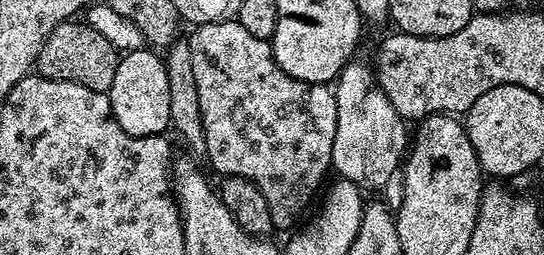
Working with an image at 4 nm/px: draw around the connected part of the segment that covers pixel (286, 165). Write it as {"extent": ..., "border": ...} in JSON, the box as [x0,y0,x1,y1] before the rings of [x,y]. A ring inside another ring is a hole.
{"extent":[188,20,338,230],"border":[[[239,20],[215,21],[205,25],[197,25],[191,30],[192,37],[188,41],[188,46],[194,59],[194,83],[198,83],[198,107],[202,107],[202,127],[204,128],[204,153],[208,161],[224,177],[245,177],[250,179],[266,195],[266,203],[270,203],[270,215],[272,216],[273,226],[277,230],[291,230],[304,213],[304,208],[312,201],[312,196],[316,192],[321,192],[320,184],[324,181],[324,176],[332,169],[332,152],[334,151],[334,131],[338,127],[338,107],[336,106],[335,92],[328,85],[315,85],[306,83],[302,79],[294,79],[278,67],[278,63],[272,54],[272,47],[269,42],[262,39],[254,39],[246,27],[240,25]]]}

